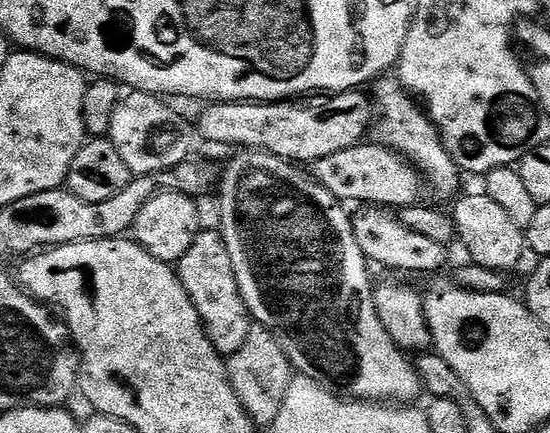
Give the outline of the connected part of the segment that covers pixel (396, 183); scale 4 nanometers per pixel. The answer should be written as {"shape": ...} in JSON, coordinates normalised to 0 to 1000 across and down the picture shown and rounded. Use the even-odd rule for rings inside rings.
{"shape":[[[685,328],[665,330],[642,333],[636,342],[611,346],[604,356],[596,356],[593,365],[569,372],[571,413],[578,416],[582,430],[589,430],[589,439],[596,439],[616,467],[635,467],[638,473],[644,469],[644,476],[696,476],[705,485],[727,485],[740,480],[745,471],[762,469],[769,460],[771,409],[767,400],[729,351]]]}

